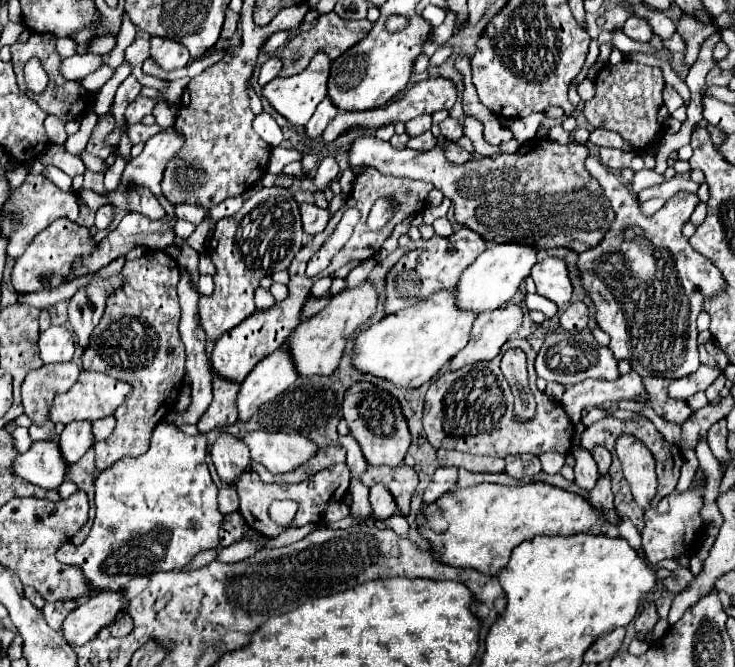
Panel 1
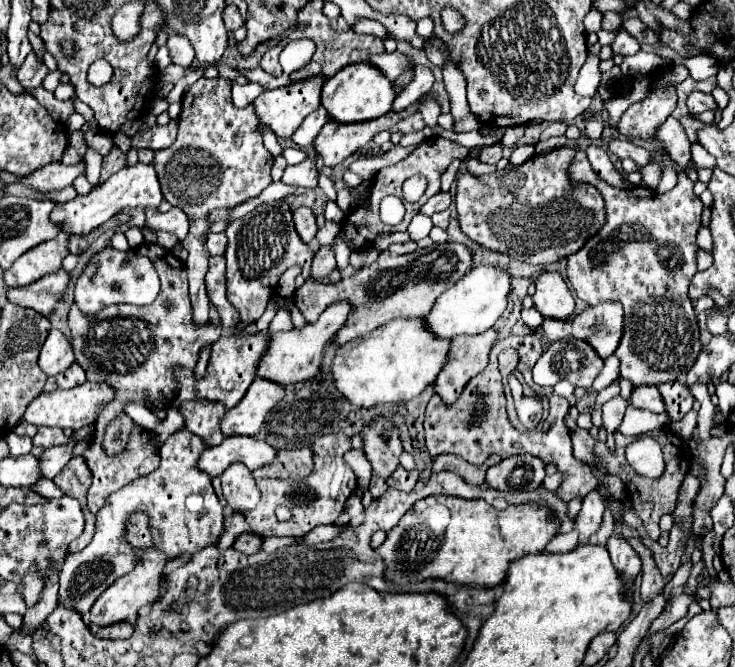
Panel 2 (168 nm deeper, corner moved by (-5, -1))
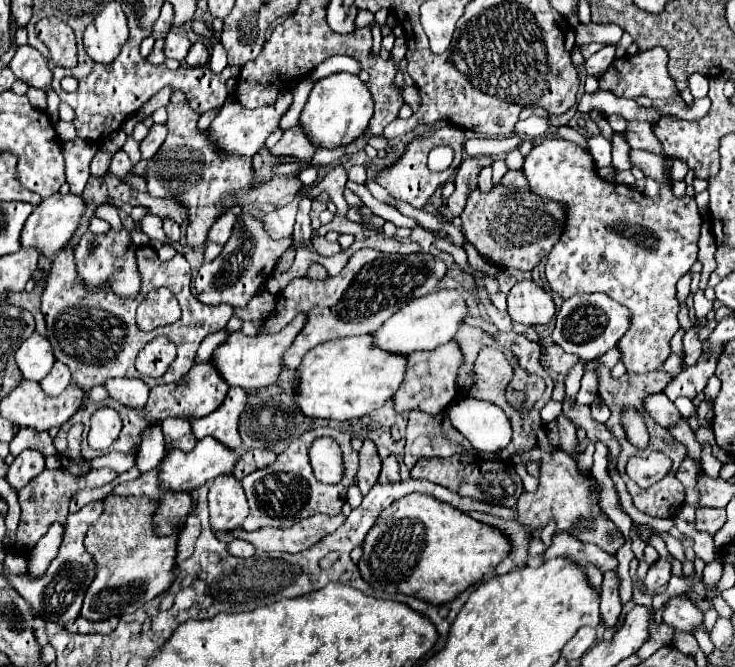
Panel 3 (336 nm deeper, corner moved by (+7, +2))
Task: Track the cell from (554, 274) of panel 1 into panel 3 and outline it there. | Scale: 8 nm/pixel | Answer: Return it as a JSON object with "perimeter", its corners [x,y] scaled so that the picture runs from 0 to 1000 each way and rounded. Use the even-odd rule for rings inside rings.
{"perimeter":[[[705,421],[691,439],[691,472],[699,484],[743,487],[756,469],[748,439],[743,439],[729,421]]]}

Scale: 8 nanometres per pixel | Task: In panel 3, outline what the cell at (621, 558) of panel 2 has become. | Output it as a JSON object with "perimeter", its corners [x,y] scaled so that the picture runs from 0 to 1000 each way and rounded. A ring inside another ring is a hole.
{"perimeter":[[[827,856],[822,859],[819,895],[816,895],[816,922],[819,922],[819,934],[824,943],[838,937],[844,916],[846,916],[846,907],[841,895],[841,865],[835,856]]]}

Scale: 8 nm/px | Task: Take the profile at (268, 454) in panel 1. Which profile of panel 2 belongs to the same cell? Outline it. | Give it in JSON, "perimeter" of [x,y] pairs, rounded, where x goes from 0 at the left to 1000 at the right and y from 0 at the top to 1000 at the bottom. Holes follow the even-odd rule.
{"perimeter":[[[307,654],[302,666],[288,669],[272,684],[272,705],[286,714],[299,714],[305,702],[316,693],[332,693],[340,705],[370,696],[378,684],[378,675],[362,666],[362,660],[351,660],[346,654]]]}

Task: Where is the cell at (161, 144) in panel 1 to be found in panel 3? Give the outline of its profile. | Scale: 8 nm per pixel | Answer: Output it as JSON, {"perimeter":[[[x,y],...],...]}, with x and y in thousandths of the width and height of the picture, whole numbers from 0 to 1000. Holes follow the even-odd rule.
{"perimeter":[[[76,289],[76,292],[65,295],[65,298],[60,298],[57,307],[49,310],[49,313],[41,319],[41,325],[38,325],[38,331],[35,331],[35,337],[33,337],[30,349],[27,349],[27,367],[30,367],[33,373],[46,370],[46,373],[52,373],[54,382],[60,382],[60,385],[76,382],[76,379],[98,358],[101,346],[103,346],[106,337],[109,337],[109,325],[112,325],[114,313],[117,313],[117,307],[114,307],[112,295],[98,292],[98,289],[93,289],[90,295],[84,295],[84,292]]]}

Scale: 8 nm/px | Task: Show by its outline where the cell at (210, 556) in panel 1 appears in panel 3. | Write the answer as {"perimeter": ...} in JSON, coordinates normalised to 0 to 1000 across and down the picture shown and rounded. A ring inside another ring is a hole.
{"perimeter":[[[424,772],[414,781],[405,781],[403,787],[392,793],[376,793],[376,790],[359,790],[346,799],[335,799],[329,793],[316,796],[321,805],[340,811],[351,826],[384,826],[384,829],[405,829],[424,817],[430,817],[438,805],[454,799],[471,775],[463,772]]]}

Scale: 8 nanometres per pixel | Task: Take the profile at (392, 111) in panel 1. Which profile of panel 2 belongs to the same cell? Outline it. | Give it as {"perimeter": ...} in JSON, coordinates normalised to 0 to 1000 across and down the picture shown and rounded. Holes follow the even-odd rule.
{"perimeter":[[[590,138],[574,141],[561,159],[544,168],[528,168],[525,174],[517,174],[512,180],[498,180],[495,186],[457,186],[457,180],[449,180],[438,198],[433,201],[427,219],[433,231],[441,237],[441,249],[457,249],[465,240],[471,240],[479,228],[501,216],[514,198],[531,195],[539,189],[550,174],[561,174],[569,168],[569,159],[574,159],[580,150],[590,150]]]}

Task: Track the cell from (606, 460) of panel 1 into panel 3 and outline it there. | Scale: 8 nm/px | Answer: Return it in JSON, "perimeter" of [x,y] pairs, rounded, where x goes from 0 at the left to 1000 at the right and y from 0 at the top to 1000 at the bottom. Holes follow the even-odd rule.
{"perimeter":[[[799,844],[797,847],[795,847],[793,853],[795,853],[795,859],[799,864],[799,868],[801,871],[801,876],[816,892],[819,870],[820,870],[820,862],[819,862],[816,853],[814,853],[814,850],[811,850],[811,847],[808,847],[805,844]]]}

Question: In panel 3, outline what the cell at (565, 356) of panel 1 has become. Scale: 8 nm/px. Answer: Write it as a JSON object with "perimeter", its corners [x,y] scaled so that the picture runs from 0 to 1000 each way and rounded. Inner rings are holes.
{"perimeter":[[[748,514],[748,517],[743,517],[743,535],[740,535],[740,541],[743,541],[743,547],[746,547],[751,556],[770,562],[773,553],[786,541],[786,535],[770,529],[762,517]]]}

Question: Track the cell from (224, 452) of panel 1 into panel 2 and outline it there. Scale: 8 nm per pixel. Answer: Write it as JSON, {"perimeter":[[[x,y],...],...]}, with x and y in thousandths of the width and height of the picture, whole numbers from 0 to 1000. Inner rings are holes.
{"perimeter":[[[313,696],[313,702],[307,702],[299,717],[305,747],[318,768],[343,765],[351,756],[354,735],[346,723],[343,705],[332,702],[332,696]]]}

